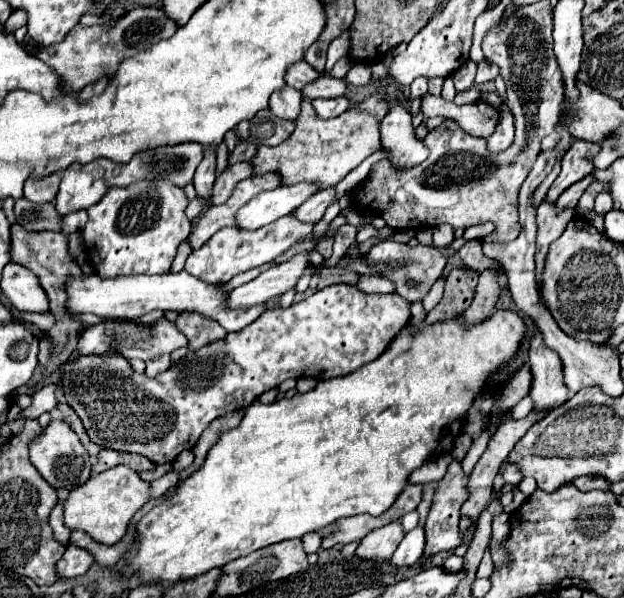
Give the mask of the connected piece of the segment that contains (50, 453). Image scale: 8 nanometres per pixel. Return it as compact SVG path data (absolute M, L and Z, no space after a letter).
M52 421L42 431L42 435L30 445L30 461L54 489L58 489L58 487L76 489L76 487L84 485L84 481L90 479L90 471L92 471L86 449L82 447L78 435L64 421Z

